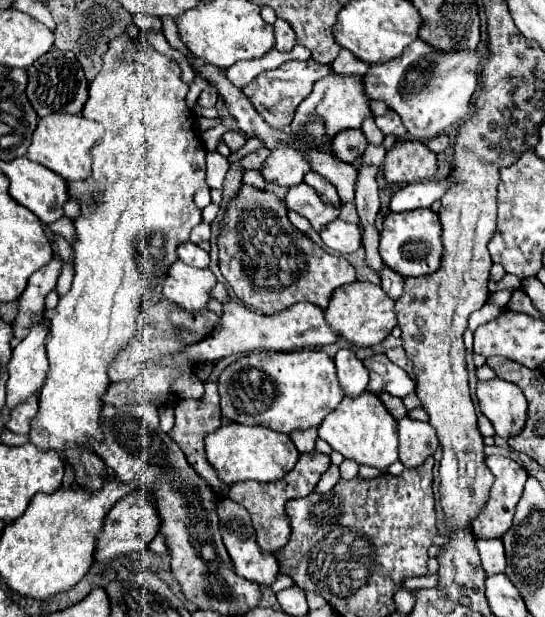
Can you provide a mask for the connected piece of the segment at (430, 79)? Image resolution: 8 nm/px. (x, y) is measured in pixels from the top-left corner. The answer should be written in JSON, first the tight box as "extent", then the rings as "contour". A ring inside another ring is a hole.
{"extent":[364,38,482,142],"contour":[[[418,38],[400,58],[370,66],[364,76],[364,92],[368,98],[382,100],[388,108],[398,112],[412,138],[428,142],[422,138],[440,136],[468,116],[470,98],[476,92],[482,74],[480,60],[482,54],[478,50],[440,52]]]}

